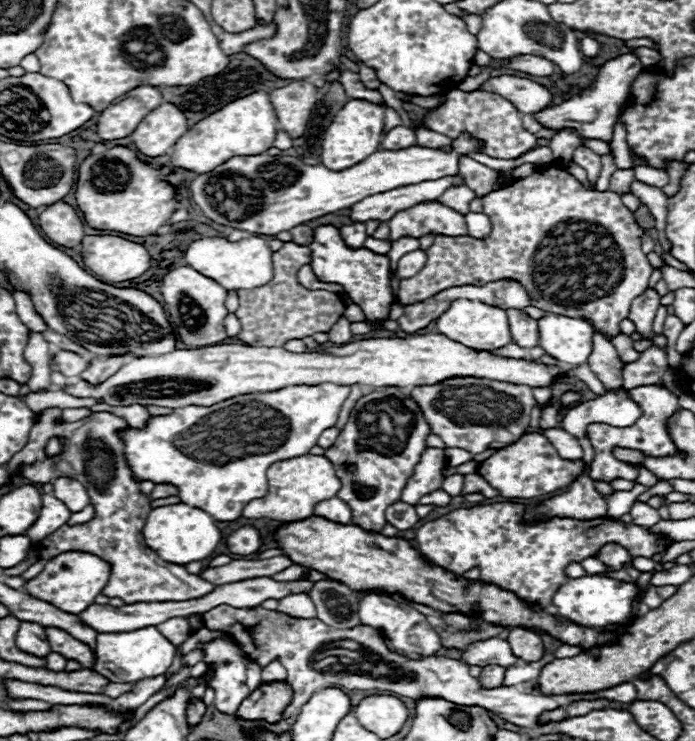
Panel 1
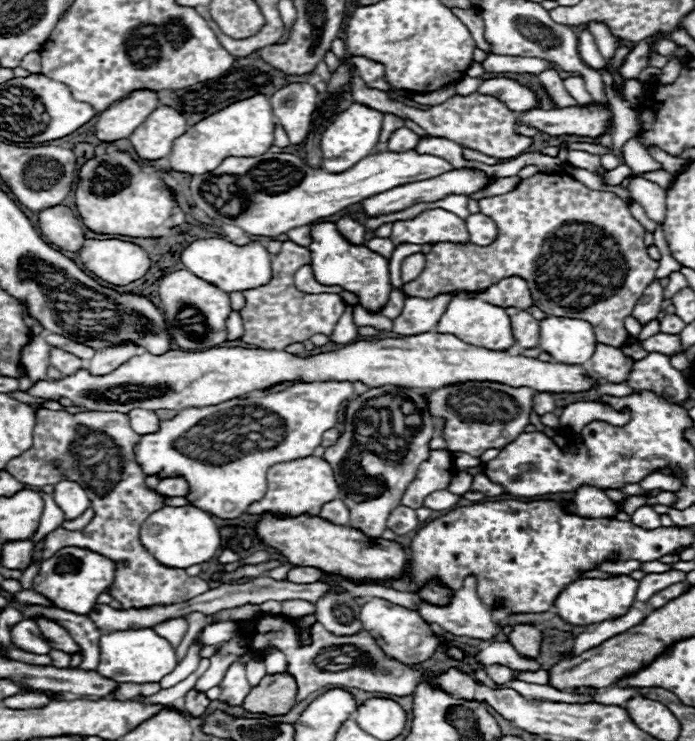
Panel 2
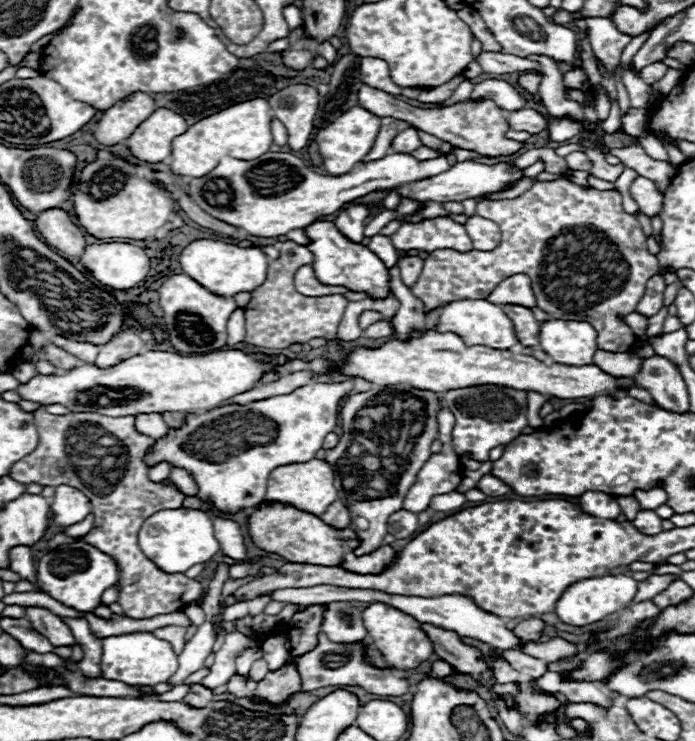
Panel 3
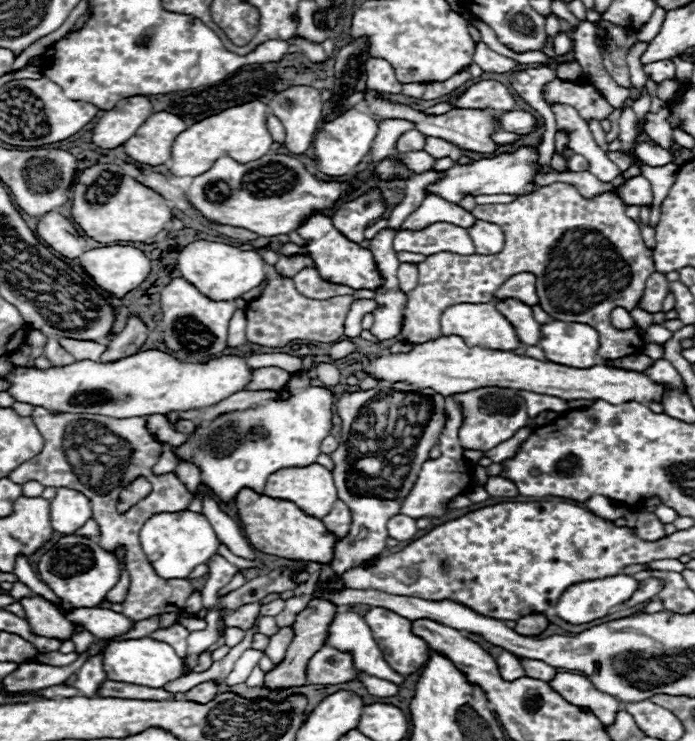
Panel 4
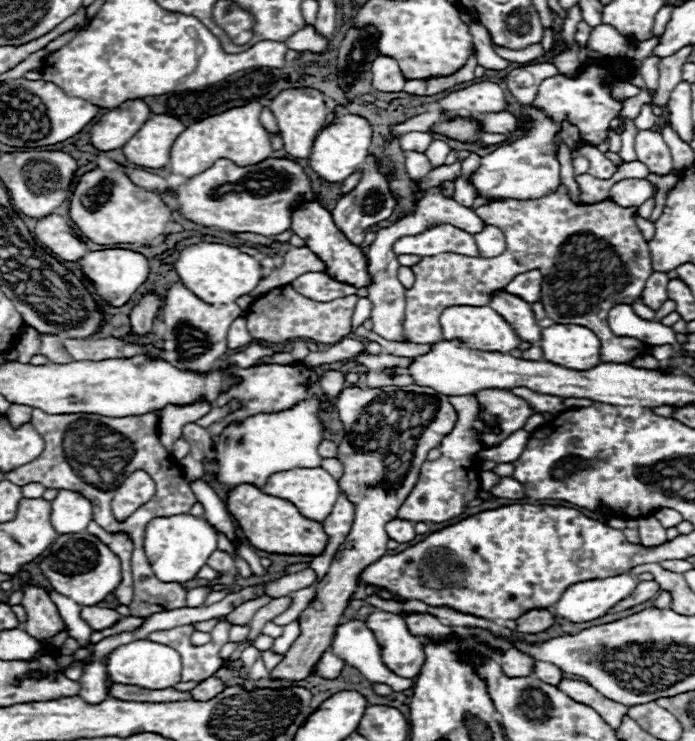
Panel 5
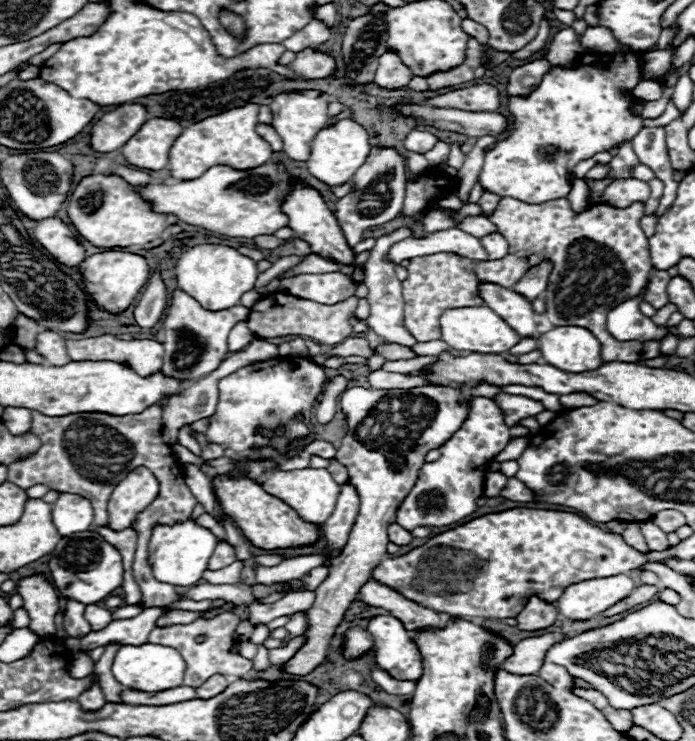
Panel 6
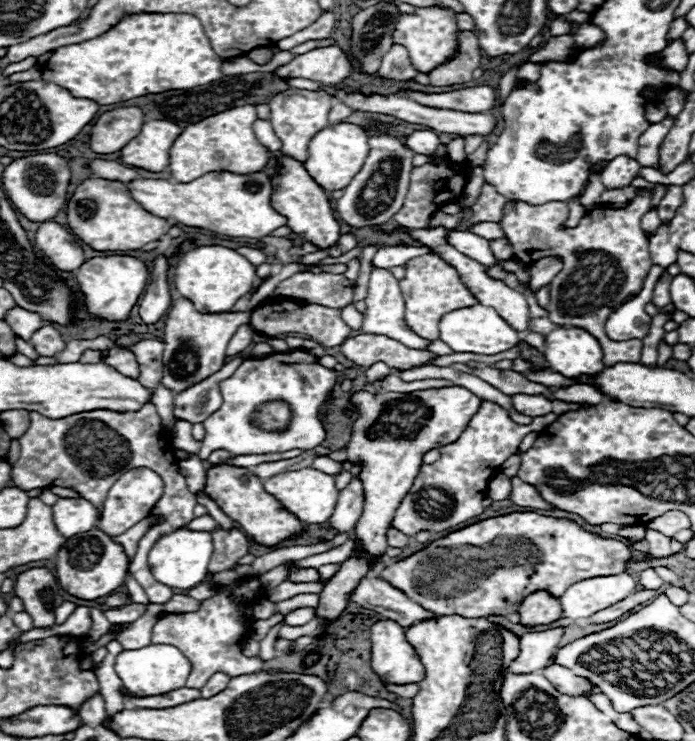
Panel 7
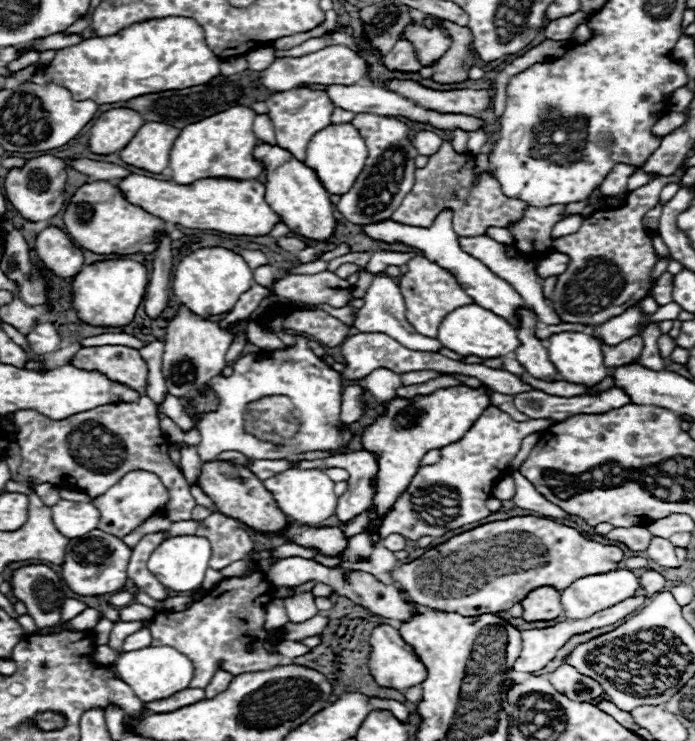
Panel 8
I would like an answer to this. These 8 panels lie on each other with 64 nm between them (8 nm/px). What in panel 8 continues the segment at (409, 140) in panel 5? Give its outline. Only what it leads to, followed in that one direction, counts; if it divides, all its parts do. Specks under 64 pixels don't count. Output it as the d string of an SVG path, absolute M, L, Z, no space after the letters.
M418 132L414 136L414 146L418 148L418 152L422 156L432 156L432 154L436 154L440 150L442 138L438 134L434 134L434 132Z

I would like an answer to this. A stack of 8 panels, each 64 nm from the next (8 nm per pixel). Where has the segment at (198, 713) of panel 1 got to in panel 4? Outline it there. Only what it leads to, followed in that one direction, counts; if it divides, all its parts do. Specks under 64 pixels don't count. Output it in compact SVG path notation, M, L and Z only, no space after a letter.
M214 680L202 682L202 684L198 684L198 686L194 686L192 690L186 692L186 700L198 702L198 704L206 704L206 702L210 702L218 694L218 688L220 686Z

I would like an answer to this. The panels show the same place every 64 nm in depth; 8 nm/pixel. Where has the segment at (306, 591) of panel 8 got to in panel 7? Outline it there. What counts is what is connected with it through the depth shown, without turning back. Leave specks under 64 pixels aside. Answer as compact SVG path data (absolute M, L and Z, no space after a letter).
M310 606L308 608L296 608L296 610L292 610L292 612L286 614L286 624L290 624L290 626L302 626L302 624L310 622L314 616L316 616L316 610L310 608Z

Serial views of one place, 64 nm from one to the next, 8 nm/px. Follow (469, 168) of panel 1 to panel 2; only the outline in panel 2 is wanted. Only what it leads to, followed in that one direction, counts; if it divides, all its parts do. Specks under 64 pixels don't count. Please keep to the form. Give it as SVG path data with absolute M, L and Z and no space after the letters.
M422 138L416 152L418 154L432 154L432 156L440 156L444 160L449 161L454 168L482 168L486 174L490 176L498 176L498 172L494 170L494 166L486 166L486 164L476 164L476 162L468 162L462 158L460 154L462 147L455 142L450 142L446 138Z

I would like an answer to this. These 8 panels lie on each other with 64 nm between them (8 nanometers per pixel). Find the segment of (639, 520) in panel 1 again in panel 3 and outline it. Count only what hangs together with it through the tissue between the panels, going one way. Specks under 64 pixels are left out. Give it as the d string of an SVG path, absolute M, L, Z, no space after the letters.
M640 510L632 524L646 536L656 536L662 532L662 518L654 510Z

